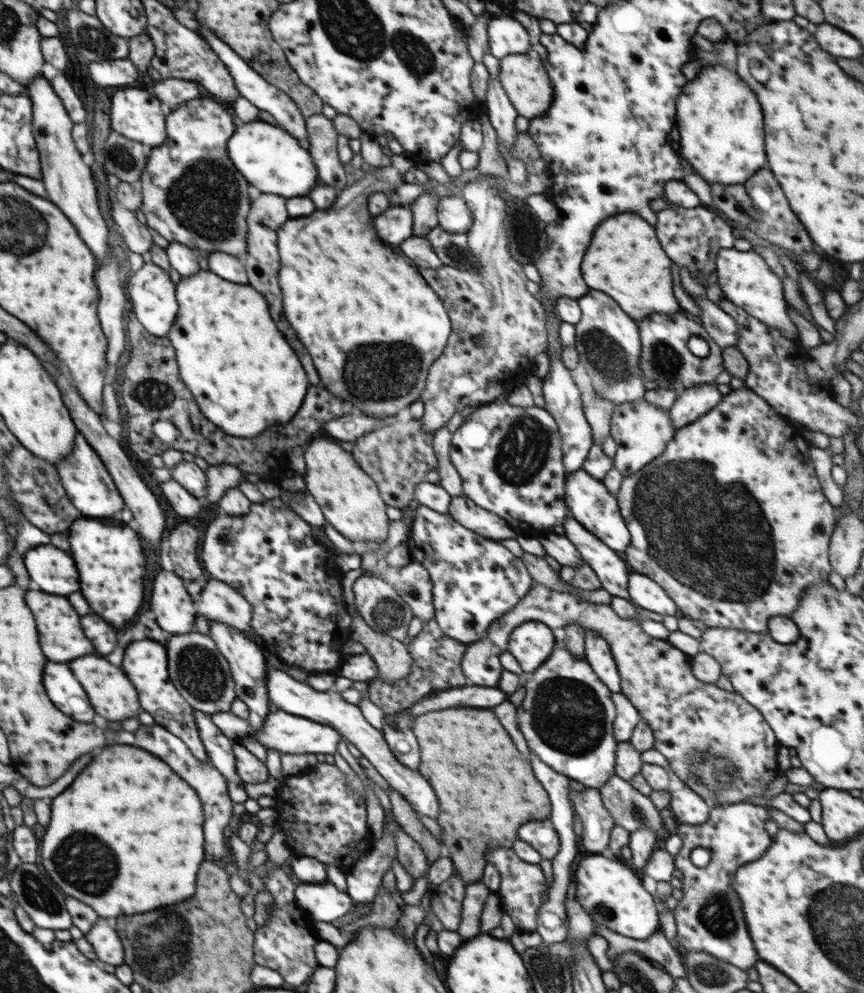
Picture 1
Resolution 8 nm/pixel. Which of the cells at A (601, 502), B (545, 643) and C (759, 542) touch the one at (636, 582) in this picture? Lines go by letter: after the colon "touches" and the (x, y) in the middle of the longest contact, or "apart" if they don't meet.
A: apart
B: apart
C: touches (661, 587)

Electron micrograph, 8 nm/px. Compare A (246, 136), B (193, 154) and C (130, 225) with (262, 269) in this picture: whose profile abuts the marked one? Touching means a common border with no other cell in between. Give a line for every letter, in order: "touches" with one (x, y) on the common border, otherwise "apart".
A: touches (275, 194)
B: touches (247, 228)
C: apart

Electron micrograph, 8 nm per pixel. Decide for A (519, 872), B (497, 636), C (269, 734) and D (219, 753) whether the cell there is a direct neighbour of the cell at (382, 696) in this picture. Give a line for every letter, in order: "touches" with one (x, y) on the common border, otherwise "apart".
A: apart
B: touches (461, 666)
C: apart
D: apart

